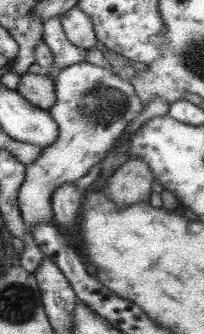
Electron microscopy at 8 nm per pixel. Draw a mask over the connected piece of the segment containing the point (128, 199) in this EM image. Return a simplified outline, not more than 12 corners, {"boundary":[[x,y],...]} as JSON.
{"boundary":[[141,158],[108,177],[105,193],[120,208],[149,202],[153,179]]}

